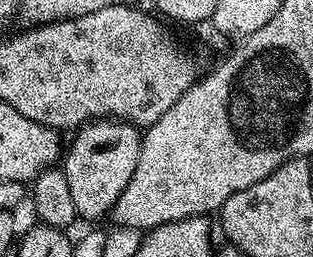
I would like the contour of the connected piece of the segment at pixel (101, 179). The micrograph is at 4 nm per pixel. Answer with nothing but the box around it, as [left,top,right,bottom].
[64,119,140,219]

